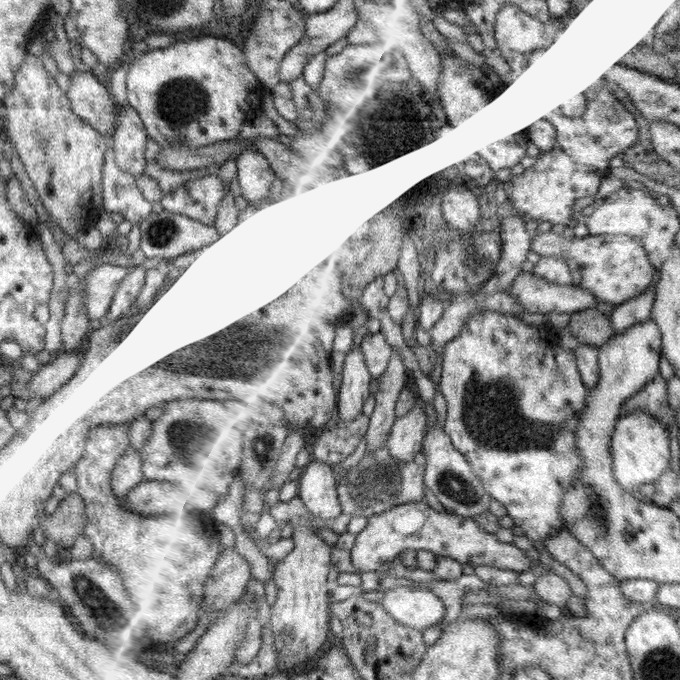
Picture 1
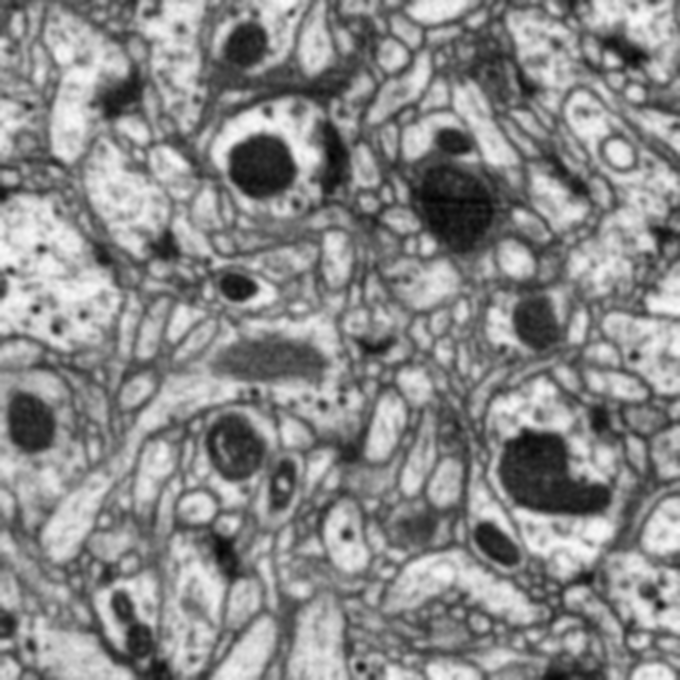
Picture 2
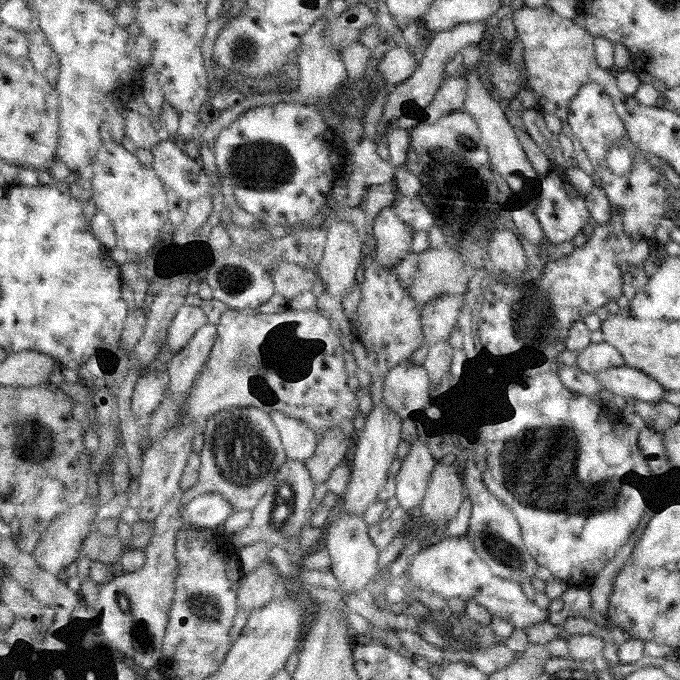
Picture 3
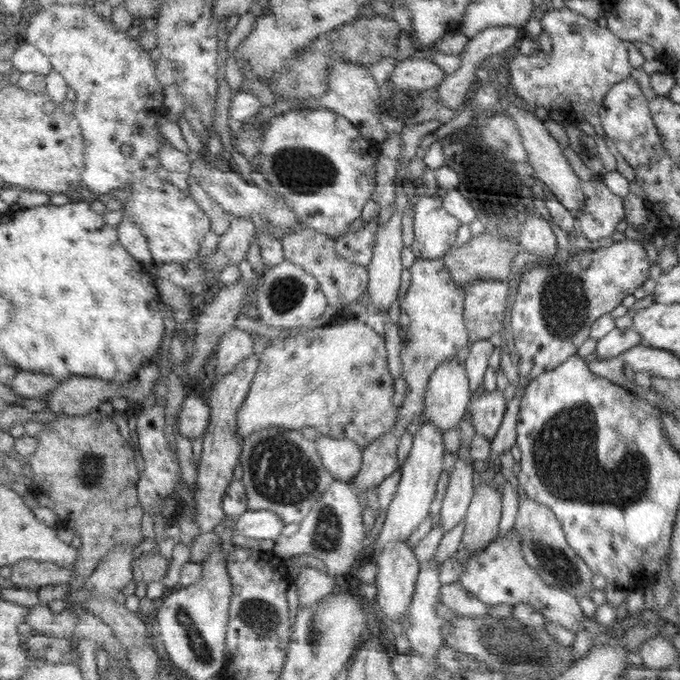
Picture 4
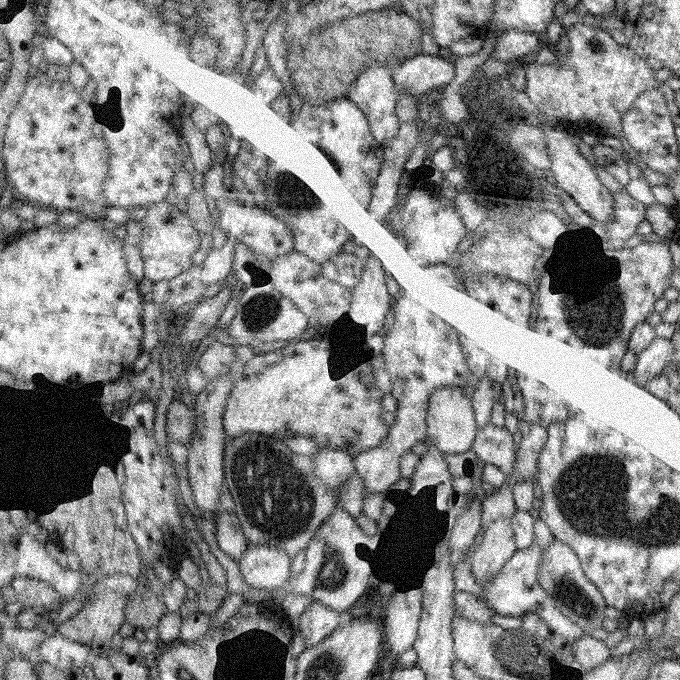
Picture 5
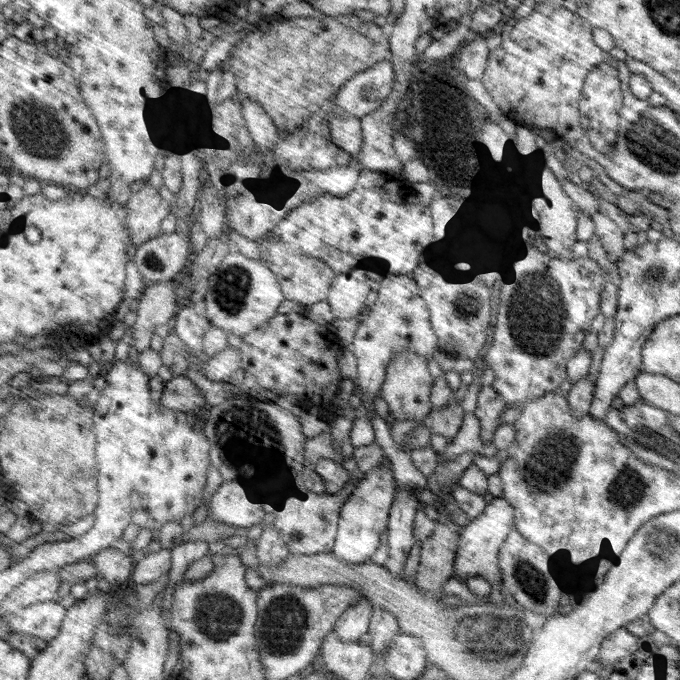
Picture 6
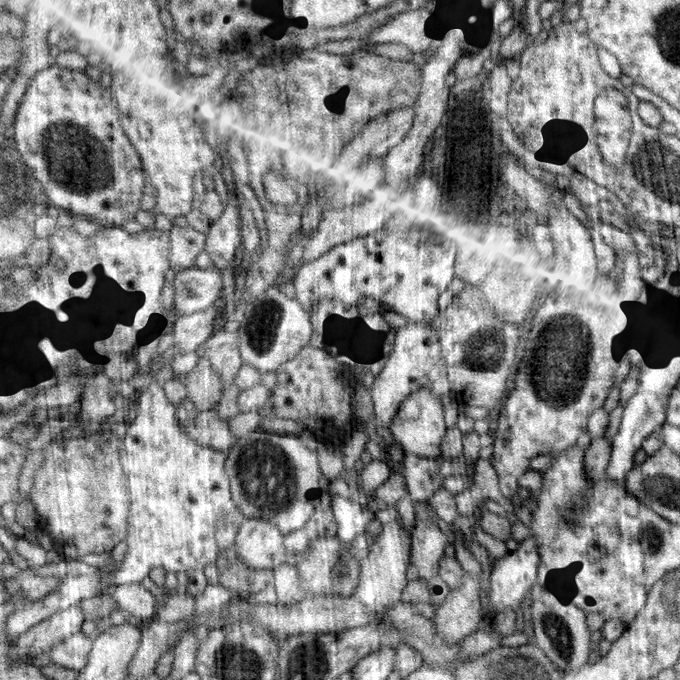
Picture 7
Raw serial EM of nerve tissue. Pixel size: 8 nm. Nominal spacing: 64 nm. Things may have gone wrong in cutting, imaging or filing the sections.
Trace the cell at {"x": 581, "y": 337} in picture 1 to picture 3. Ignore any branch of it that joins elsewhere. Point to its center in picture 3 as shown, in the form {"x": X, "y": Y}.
{"x": 657, "y": 416}

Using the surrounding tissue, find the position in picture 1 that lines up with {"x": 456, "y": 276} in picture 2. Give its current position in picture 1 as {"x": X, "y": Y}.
{"x": 406, "y": 224}

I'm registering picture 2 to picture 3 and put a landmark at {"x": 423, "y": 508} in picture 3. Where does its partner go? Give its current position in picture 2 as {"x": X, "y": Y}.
{"x": 427, "y": 507}

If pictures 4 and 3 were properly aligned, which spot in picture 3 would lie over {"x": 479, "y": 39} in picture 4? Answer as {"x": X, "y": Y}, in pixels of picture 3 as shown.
{"x": 451, "y": 33}

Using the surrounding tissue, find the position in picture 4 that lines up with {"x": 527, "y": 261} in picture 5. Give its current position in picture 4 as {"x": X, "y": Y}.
{"x": 514, "y": 258}

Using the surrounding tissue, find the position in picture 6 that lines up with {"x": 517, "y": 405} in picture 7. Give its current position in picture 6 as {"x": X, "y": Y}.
{"x": 501, "y": 359}

